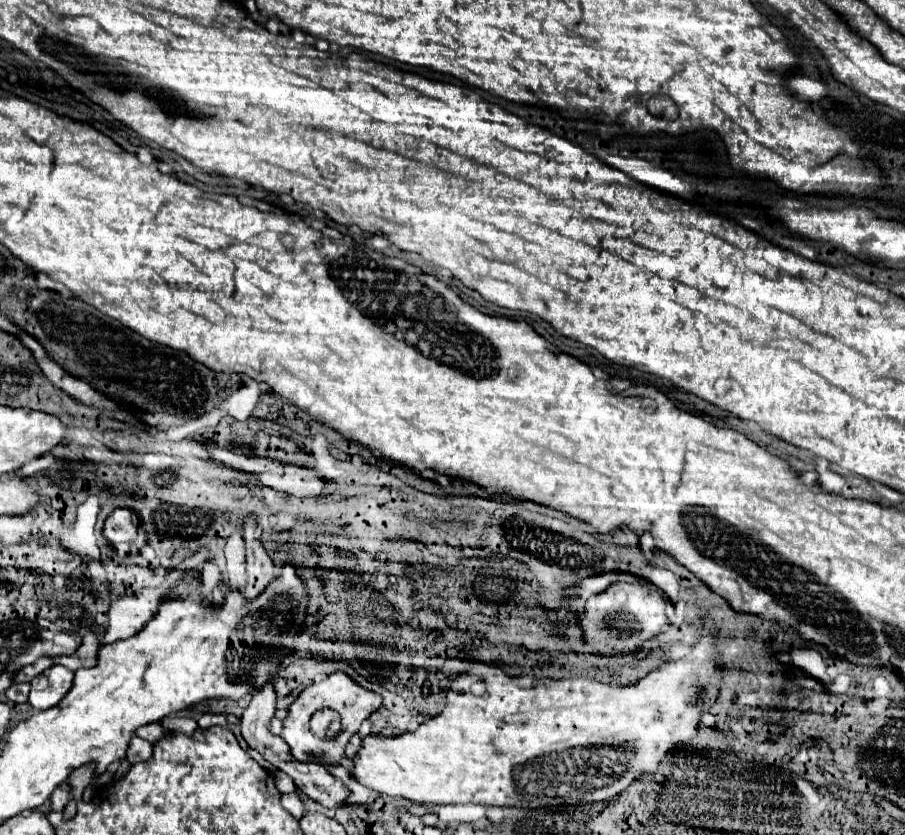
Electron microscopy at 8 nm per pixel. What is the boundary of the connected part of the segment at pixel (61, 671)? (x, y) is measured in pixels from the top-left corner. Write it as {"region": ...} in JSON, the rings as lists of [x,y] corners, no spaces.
{"region":[[[52,665],[38,677],[30,681],[32,691],[30,691],[30,705],[36,711],[50,709],[60,703],[60,699],[70,691],[72,687],[74,673],[68,671],[62,665]]]}

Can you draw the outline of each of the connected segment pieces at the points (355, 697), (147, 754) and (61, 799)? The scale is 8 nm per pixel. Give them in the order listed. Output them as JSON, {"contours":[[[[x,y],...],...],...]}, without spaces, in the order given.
{"contours":[[[[332,673],[328,679],[306,687],[306,689],[298,695],[298,699],[290,705],[288,717],[284,719],[282,739],[290,745],[292,755],[294,755],[296,759],[300,759],[300,761],[314,761],[314,759],[318,757],[318,765],[324,765],[324,767],[340,765],[340,759],[342,759],[344,755],[334,755],[334,757],[322,759],[322,755],[318,753],[316,739],[314,739],[314,735],[310,733],[310,729],[308,729],[308,721],[310,721],[312,713],[318,711],[318,709],[330,707],[330,709],[338,711],[340,715],[344,715],[344,717],[342,717],[342,729],[344,729],[344,731],[346,731],[346,729],[356,731],[356,729],[360,729],[362,721],[368,719],[380,705],[382,705],[382,697],[376,695],[376,693],[372,693],[372,691],[368,691],[368,689],[364,689],[364,687],[360,687],[350,675],[346,675],[346,673]]],[[[132,737],[132,743],[128,745],[126,759],[134,765],[138,761],[148,761],[152,757],[152,745],[140,737]]],[[[64,781],[62,785],[56,787],[56,791],[52,793],[52,809],[54,811],[62,811],[66,807],[66,803],[72,799],[72,787],[68,781]]]]}

